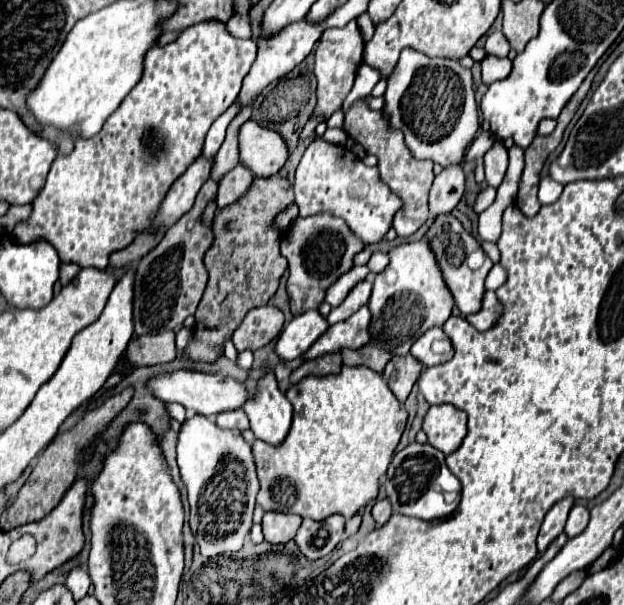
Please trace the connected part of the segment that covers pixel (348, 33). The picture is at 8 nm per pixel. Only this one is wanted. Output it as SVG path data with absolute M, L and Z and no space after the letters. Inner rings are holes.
M357 20L349 22L343 28L327 28L317 44L315 50L315 78L317 78L317 106L311 114L311 118L315 116L323 116L325 120L337 112L343 104L343 100L347 98L347 94L353 88L355 76L359 66L363 64L363 52L365 52L365 40L361 36L361 30L357 26Z

